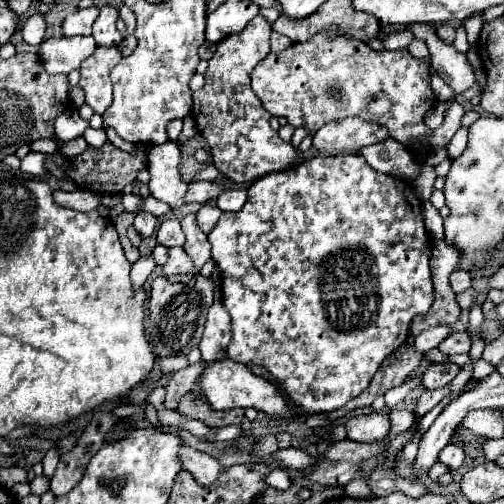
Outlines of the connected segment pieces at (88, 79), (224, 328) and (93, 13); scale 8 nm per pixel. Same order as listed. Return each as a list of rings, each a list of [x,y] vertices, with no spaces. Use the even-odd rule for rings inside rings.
[[[115,46],[95,48],[95,52],[81,62],[79,86],[85,90],[85,102],[103,114],[111,106],[111,70],[119,64],[121,54]]]
[[[215,302],[209,308],[205,332],[201,338],[201,354],[205,362],[217,362],[225,358],[227,346],[231,342],[231,318],[221,302]]]
[[[95,6],[69,14],[65,18],[65,24],[63,24],[63,34],[65,36],[77,36],[77,34],[89,36],[91,34],[91,26],[97,20],[97,14],[99,14],[99,8],[95,8]]]

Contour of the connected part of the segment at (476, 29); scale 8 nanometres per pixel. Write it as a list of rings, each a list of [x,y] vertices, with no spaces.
[[[477,12],[473,16],[469,16],[465,20],[465,30],[467,30],[467,38],[469,38],[469,44],[477,44],[477,38],[479,38],[479,32],[481,32],[481,26],[483,26],[483,12]]]

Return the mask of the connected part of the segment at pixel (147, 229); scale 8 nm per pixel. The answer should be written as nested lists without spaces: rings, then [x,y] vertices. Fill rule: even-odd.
[[[141,212],[141,214],[137,214],[137,218],[135,218],[133,224],[135,224],[137,232],[143,238],[149,238],[155,232],[155,228],[157,228],[157,216],[153,216],[149,212]]]

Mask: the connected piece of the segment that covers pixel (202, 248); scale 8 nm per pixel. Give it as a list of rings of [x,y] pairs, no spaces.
[[[187,214],[185,220],[181,220],[181,226],[183,226],[183,232],[187,236],[187,242],[185,242],[185,252],[193,258],[195,266],[201,270],[203,264],[211,258],[211,246],[209,246],[209,240],[207,236],[199,230],[197,222],[195,222],[195,214]]]

